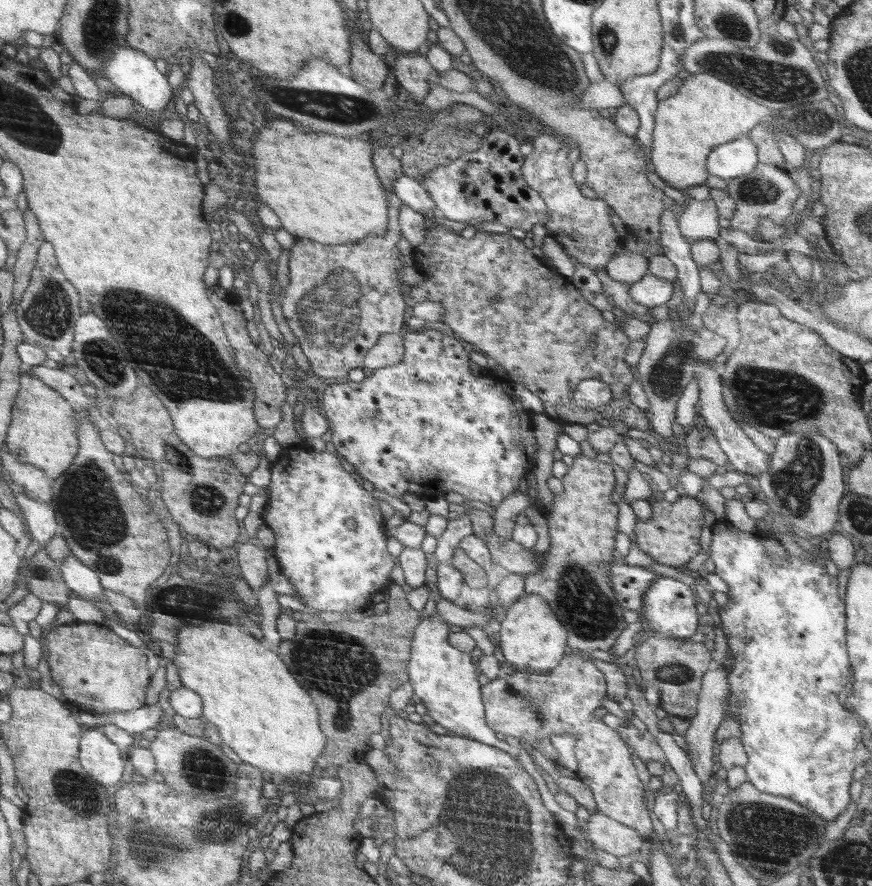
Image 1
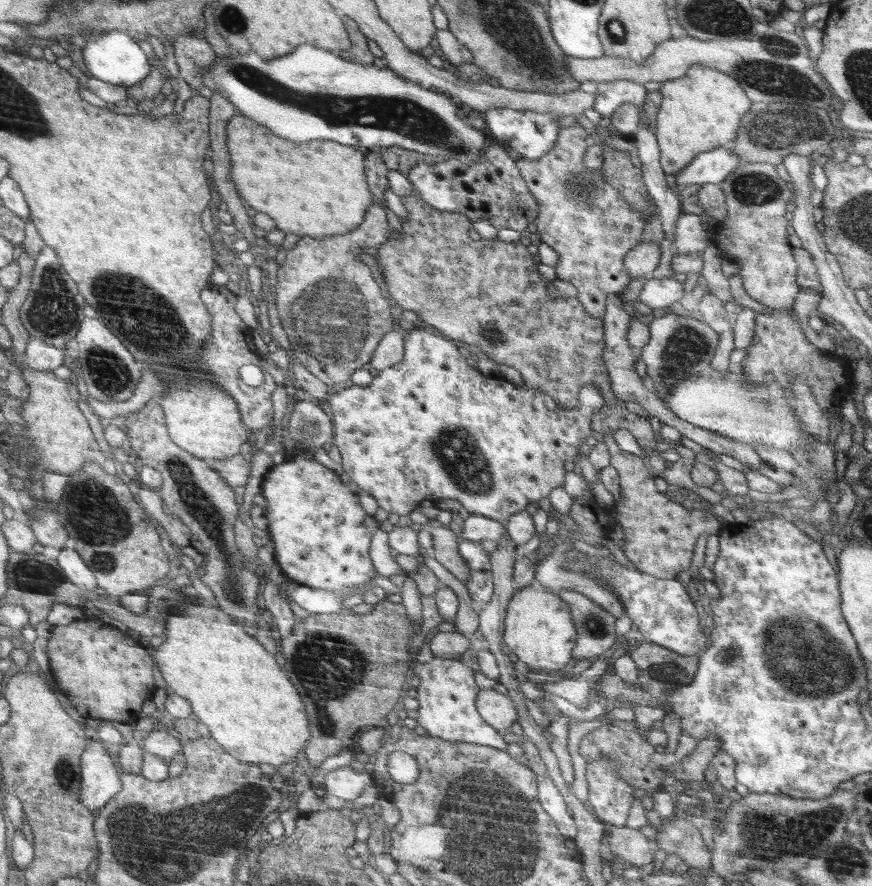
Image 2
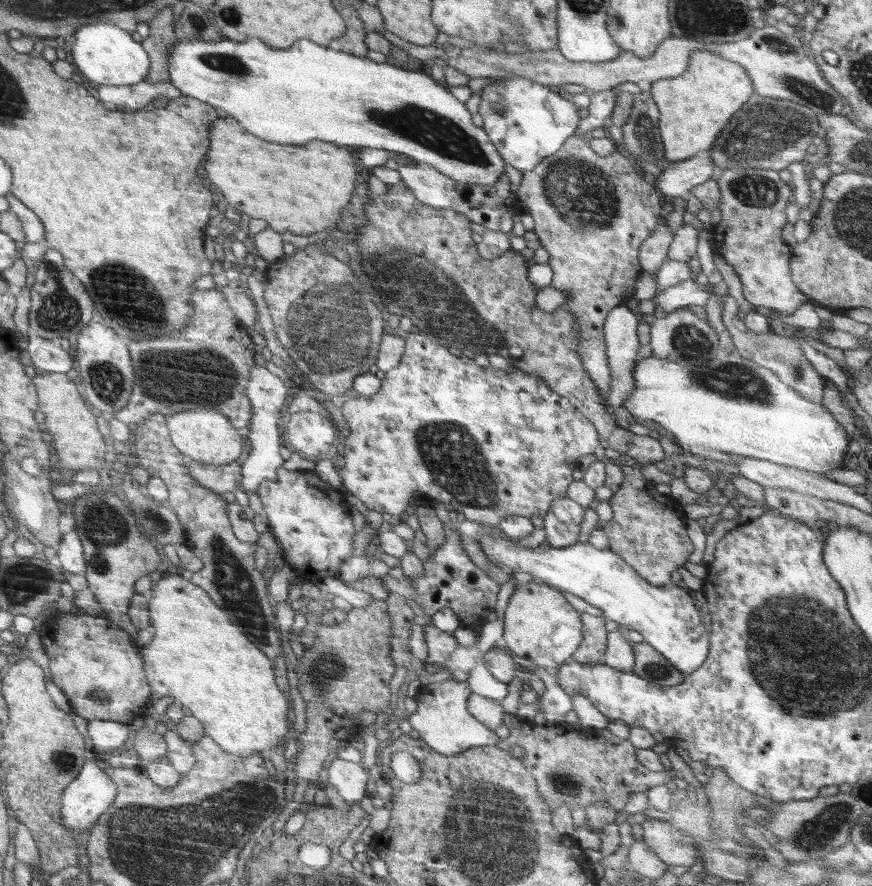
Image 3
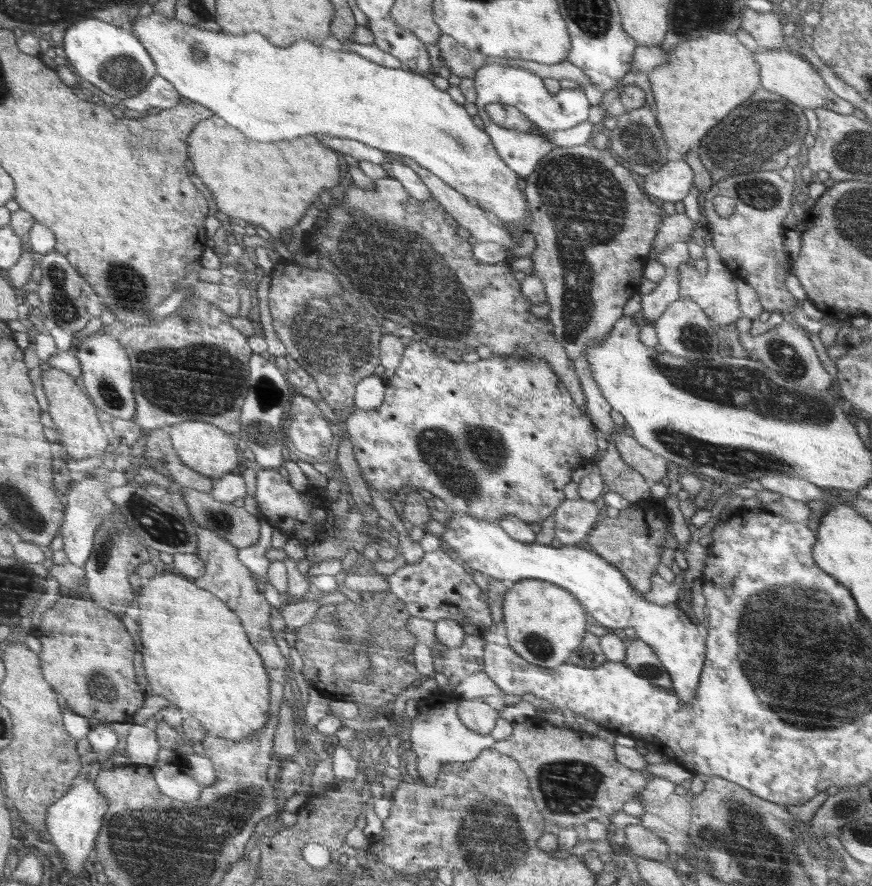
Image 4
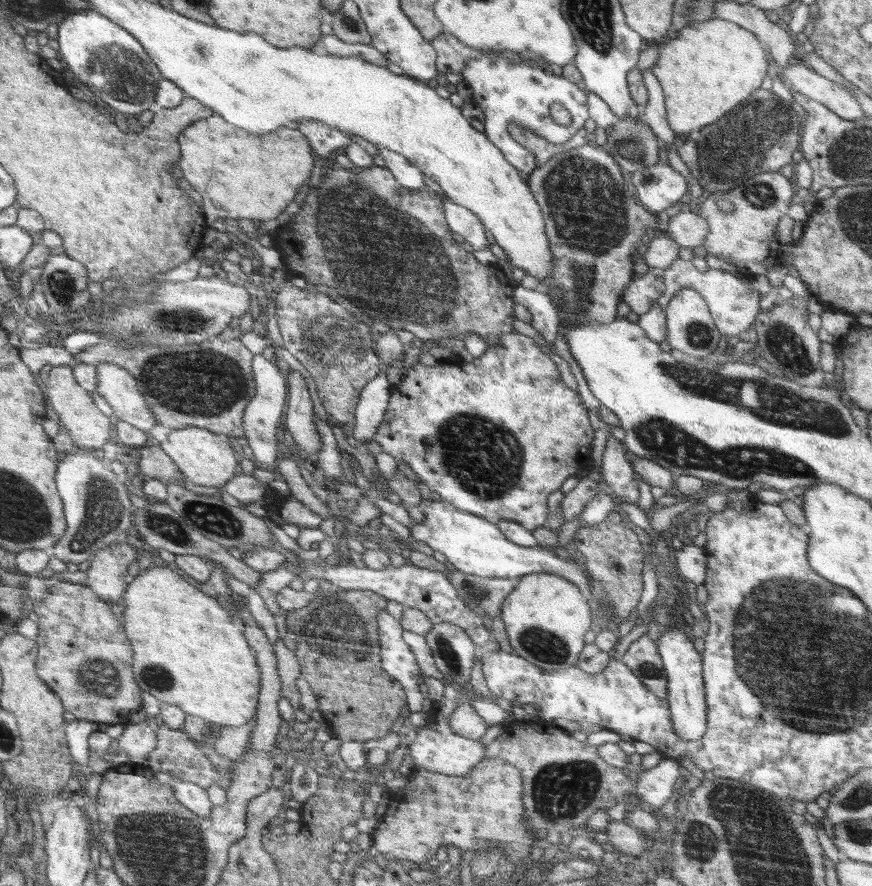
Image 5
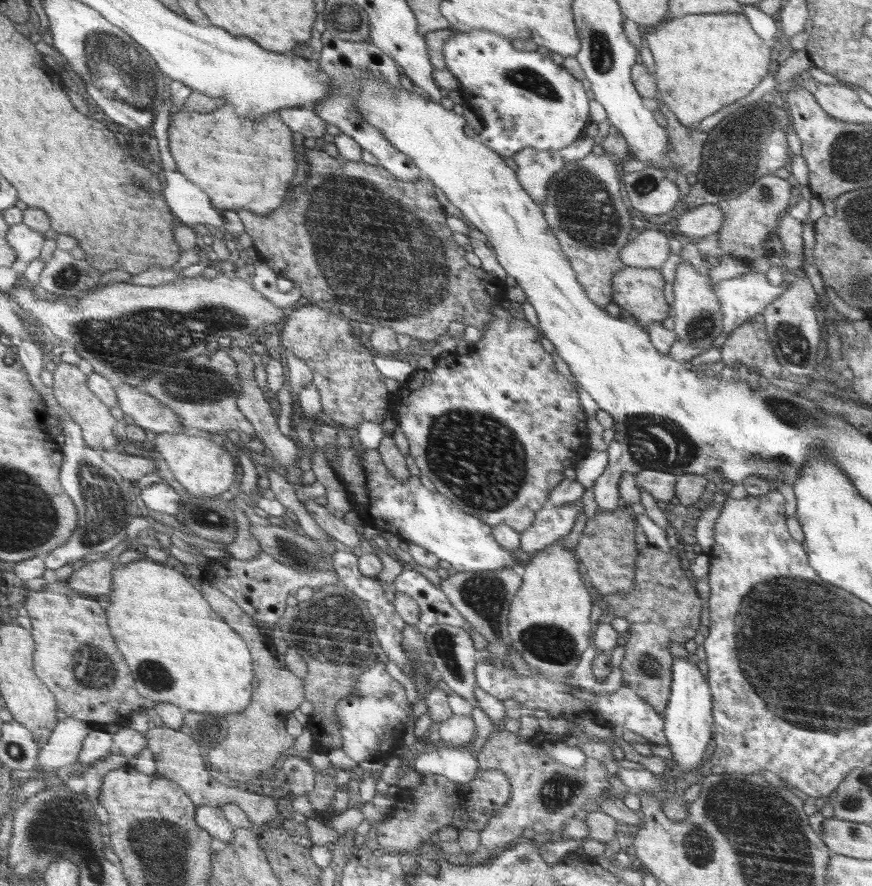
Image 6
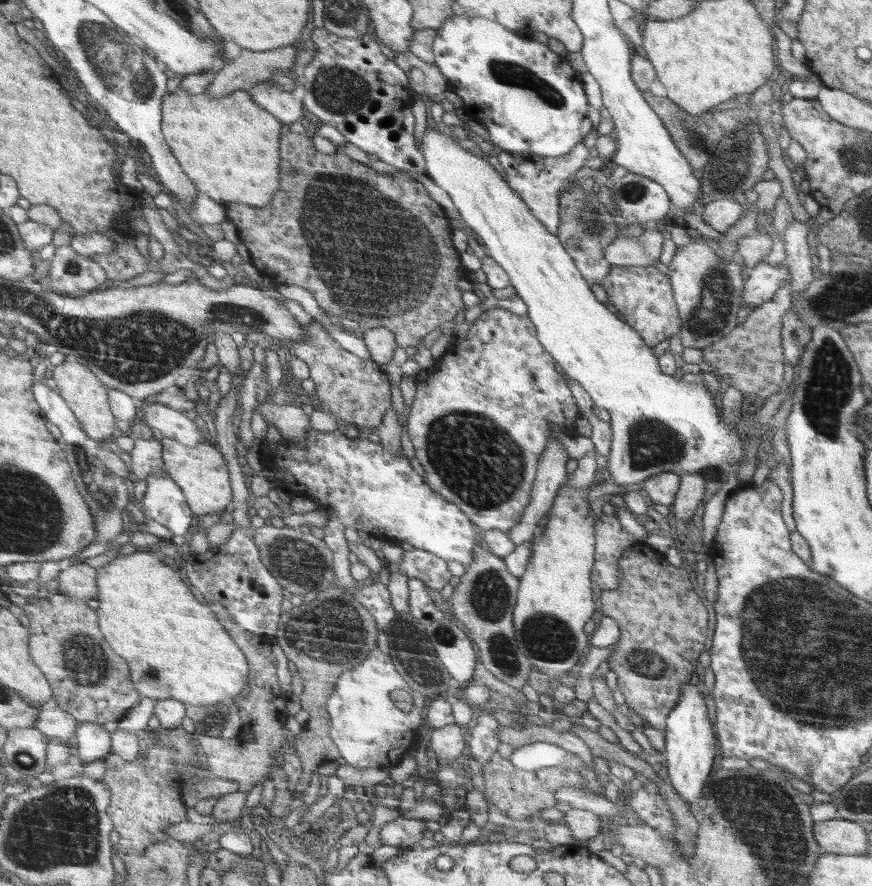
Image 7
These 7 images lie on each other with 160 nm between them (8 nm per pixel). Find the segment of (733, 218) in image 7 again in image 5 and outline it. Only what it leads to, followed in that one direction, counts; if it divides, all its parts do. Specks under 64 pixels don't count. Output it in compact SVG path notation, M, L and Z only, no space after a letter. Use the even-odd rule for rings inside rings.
M679 211L676 216L665 219L662 231L680 247L696 248L705 242L710 226L705 218L692 211Z

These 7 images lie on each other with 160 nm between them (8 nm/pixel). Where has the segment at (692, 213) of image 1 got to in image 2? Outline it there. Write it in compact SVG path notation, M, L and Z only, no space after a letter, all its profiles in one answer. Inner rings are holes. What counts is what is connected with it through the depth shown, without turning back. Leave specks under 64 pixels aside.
M684 212L678 217L672 244L678 255L705 251L710 244L707 231L704 229L705 219L706 216Z

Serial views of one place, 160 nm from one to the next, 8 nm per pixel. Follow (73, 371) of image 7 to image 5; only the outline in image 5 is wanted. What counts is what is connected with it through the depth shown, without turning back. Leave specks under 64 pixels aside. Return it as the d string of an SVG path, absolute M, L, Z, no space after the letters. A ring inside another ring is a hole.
M56 366L50 370L46 381L48 400L54 408L60 424L68 430L73 439L74 448L89 450L96 453L96 448L102 448L110 438L110 420L96 408L90 394L79 386L72 376L70 366Z

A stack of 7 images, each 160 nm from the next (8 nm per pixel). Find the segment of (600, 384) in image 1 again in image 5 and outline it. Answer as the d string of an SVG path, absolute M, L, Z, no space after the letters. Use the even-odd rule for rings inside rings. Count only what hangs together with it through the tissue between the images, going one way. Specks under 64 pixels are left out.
M518 331L502 336L500 341L494 346L489 346L485 354L482 354L482 357L475 359L472 363L464 361L462 364L449 364L442 360L438 361L435 366L424 366L416 362L412 356L410 363L406 366L402 381L398 386L391 386L388 407L376 435L369 442L365 442L365 444L357 442L357 445L366 449L368 454L372 456L386 452L386 454L391 454L396 462L402 460L404 464L410 466L414 474L420 476L422 482L431 491L435 491L441 499L460 510L481 515L482 518L493 523L512 520L521 523L522 526L526 527L526 530L536 530L548 521L549 498L557 493L568 476L576 476L576 472L580 468L584 468L586 464L592 464L591 462L584 462L584 460L590 460L592 448L586 444L592 444L594 430L590 426L588 412L580 404L578 394L572 392L560 378L560 372L558 372L556 364L550 360L550 356L546 356L531 337L522 335Z

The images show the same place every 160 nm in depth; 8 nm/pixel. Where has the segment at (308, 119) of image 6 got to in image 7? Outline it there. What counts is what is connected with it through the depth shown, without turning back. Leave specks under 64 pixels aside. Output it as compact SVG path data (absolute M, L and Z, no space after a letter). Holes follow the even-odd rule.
M258 83L253 86L260 88L251 98L258 106L268 110L270 114L277 116L286 125L293 122L300 122L303 103L296 101L291 93L286 92L276 83Z

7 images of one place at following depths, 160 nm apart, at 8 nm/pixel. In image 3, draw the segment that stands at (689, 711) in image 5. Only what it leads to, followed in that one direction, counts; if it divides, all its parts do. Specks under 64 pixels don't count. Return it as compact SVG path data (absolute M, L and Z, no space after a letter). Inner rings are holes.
M488 535L477 541L485 552L485 556L496 566L508 566L513 574L526 574L526 576L544 582L559 591L563 590L564 592L574 594L574 596L579 596L582 600L591 604L591 606L599 608L601 616L606 618L606 620L614 620L619 625L640 633L644 637L644 641L660 652L674 668L677 668L685 675L696 672L705 662L706 654L709 654L708 632L704 630L704 624L700 622L700 616L698 616L701 610L696 610L690 594L686 594L682 587L662 588L660 590L658 586L654 586L648 579L642 578L621 555L610 549L601 550L595 548L588 542L578 542L564 548L548 546L545 549L539 546L534 548L523 547L500 535Z

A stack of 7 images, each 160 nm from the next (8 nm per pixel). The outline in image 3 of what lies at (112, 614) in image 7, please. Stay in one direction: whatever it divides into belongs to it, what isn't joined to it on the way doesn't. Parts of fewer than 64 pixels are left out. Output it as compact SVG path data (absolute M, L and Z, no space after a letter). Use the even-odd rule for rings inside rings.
M172 573L168 578L162 578L157 583L153 584L153 589L149 593L148 603L150 630L154 634L152 642L143 647L142 654L145 655L145 673L146 678L149 679L150 686L153 687L154 698L152 700L160 700L163 696L172 696L182 706L185 706L192 712L202 723L205 729L205 734L211 736L214 742L218 743L225 751L230 754L247 757L254 753L270 752L282 739L288 738L288 722L286 722L286 712L288 712L288 701L282 691L279 690L276 680L274 680L274 670L272 670L272 662L270 659L246 638L246 636L239 630L238 625L235 624L229 615L225 613L214 601L213 598L201 586L192 581L180 578L178 573Z

